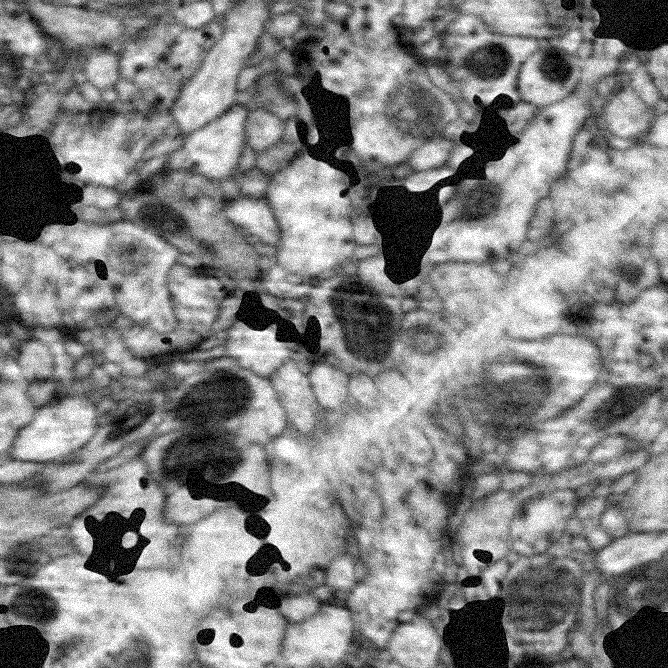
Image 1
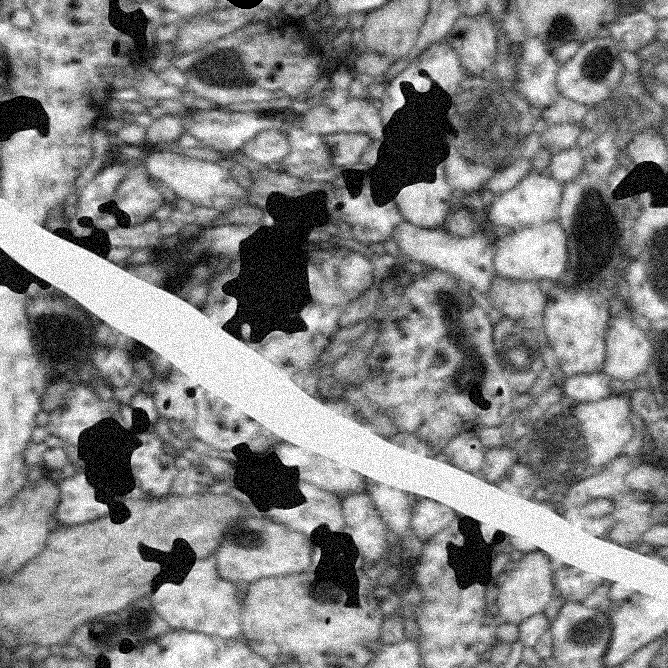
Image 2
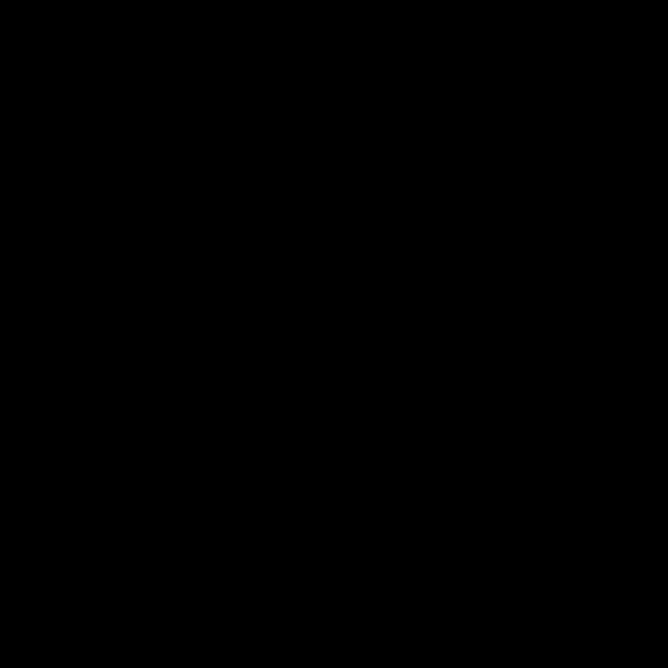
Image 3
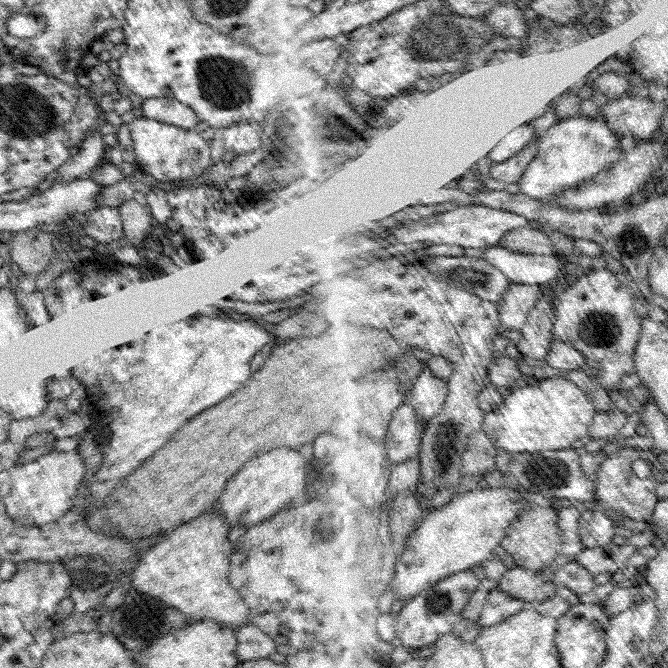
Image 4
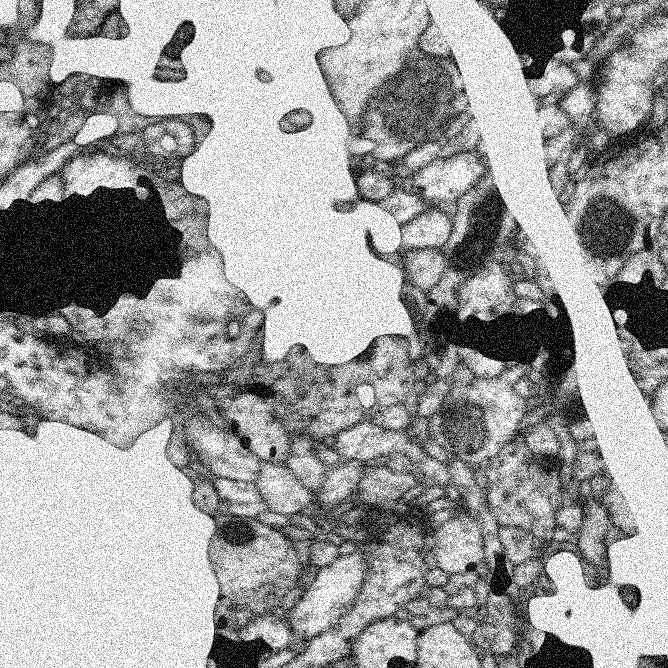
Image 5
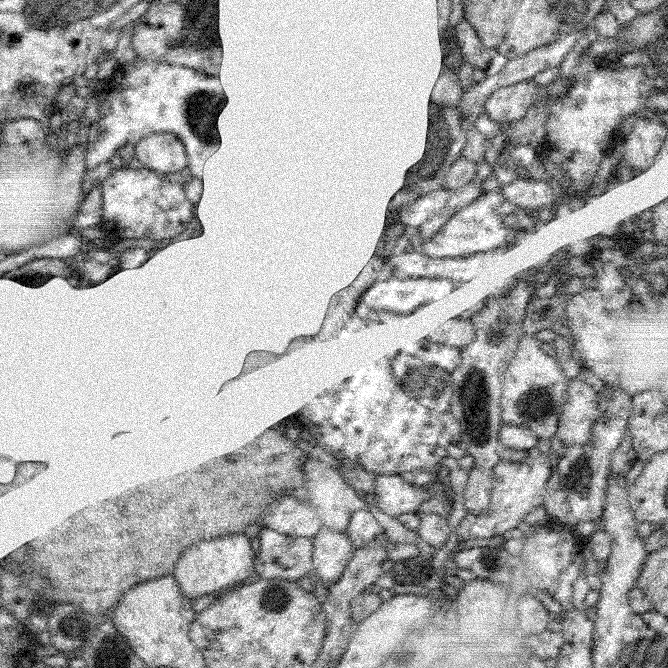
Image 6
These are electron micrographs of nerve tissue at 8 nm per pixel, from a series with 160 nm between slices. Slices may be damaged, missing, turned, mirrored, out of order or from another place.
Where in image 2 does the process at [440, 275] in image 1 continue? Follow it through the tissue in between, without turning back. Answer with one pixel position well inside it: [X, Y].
[576, 322]

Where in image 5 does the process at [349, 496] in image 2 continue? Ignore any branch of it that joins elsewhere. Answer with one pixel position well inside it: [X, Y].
[286, 495]

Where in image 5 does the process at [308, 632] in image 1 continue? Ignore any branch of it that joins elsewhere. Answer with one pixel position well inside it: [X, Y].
[326, 599]

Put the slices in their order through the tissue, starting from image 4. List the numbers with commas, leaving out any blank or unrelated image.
4, 6, 5, 2, 1

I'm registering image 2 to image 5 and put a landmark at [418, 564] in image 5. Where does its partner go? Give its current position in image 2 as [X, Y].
[485, 621]

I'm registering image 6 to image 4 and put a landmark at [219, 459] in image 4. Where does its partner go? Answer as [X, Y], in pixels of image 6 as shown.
[151, 525]

